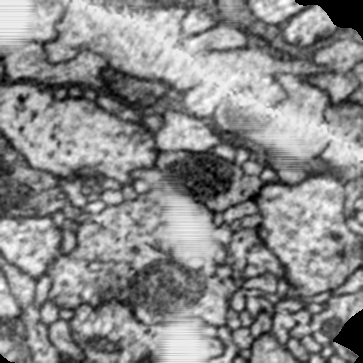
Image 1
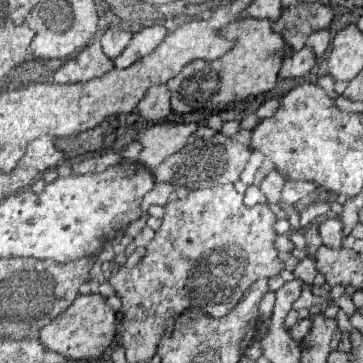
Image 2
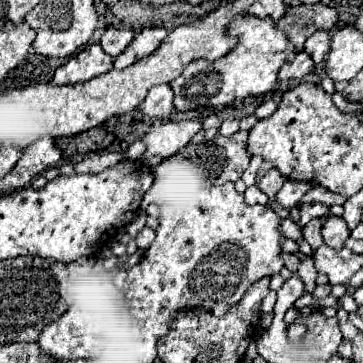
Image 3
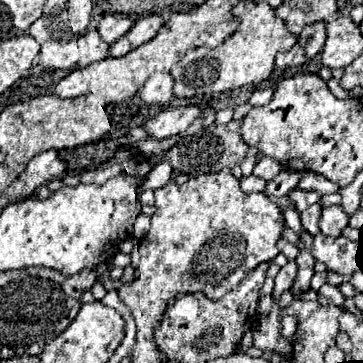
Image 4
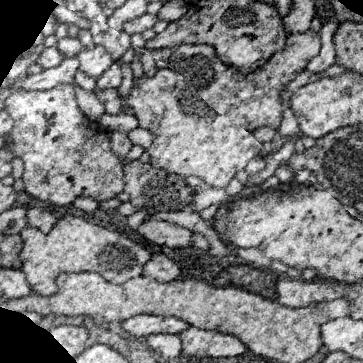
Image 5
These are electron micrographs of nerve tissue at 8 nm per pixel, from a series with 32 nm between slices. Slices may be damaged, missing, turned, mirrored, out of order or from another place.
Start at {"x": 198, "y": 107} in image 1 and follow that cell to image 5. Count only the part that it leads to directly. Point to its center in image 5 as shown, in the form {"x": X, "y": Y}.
{"x": 162, "y": 268}

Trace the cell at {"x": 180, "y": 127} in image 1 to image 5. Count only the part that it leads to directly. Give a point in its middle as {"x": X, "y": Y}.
{"x": 160, "y": 232}

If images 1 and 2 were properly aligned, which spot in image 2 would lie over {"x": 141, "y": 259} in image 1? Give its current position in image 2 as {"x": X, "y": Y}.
{"x": 177, "y": 271}

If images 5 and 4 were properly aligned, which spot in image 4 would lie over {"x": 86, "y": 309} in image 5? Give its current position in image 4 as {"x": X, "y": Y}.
{"x": 199, "y": 12}

